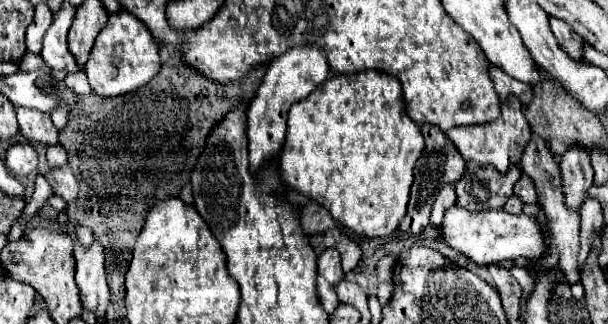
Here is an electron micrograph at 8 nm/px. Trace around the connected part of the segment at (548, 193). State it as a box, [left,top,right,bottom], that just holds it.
[519,132,581,284]

